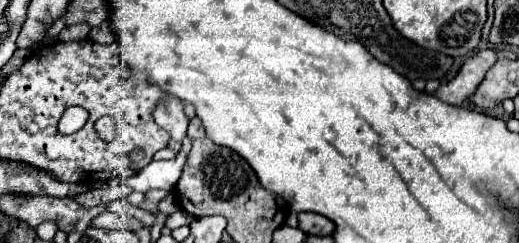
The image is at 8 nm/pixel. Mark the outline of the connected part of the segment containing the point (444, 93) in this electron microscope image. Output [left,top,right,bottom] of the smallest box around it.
[434,48,496,106]

